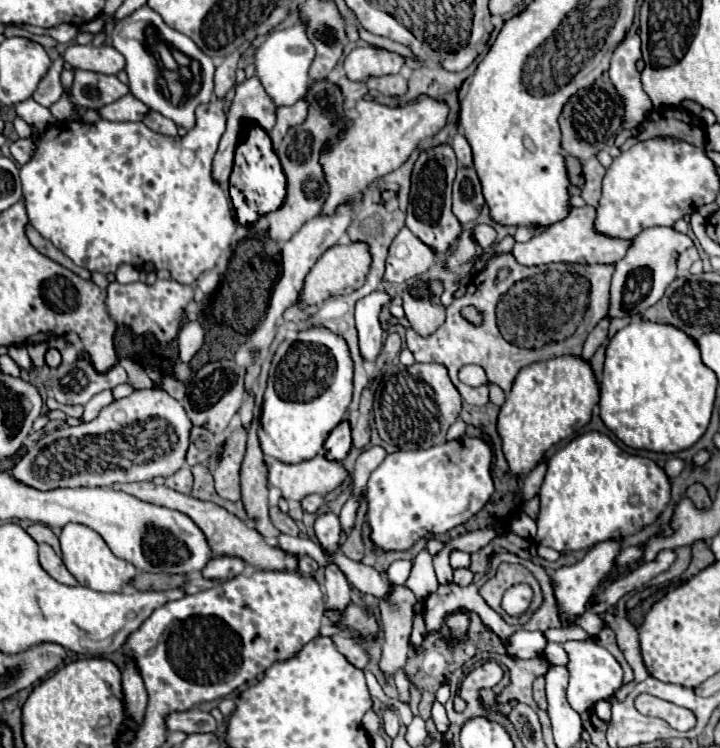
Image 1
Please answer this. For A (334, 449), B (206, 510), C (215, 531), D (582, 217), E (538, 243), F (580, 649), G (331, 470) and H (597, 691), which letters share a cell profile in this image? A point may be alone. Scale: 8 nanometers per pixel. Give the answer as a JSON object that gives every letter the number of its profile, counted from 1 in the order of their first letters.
{"A":1,"B":2,"C":2,"D":3,"E":3,"F":4,"G":5,"H":4}

